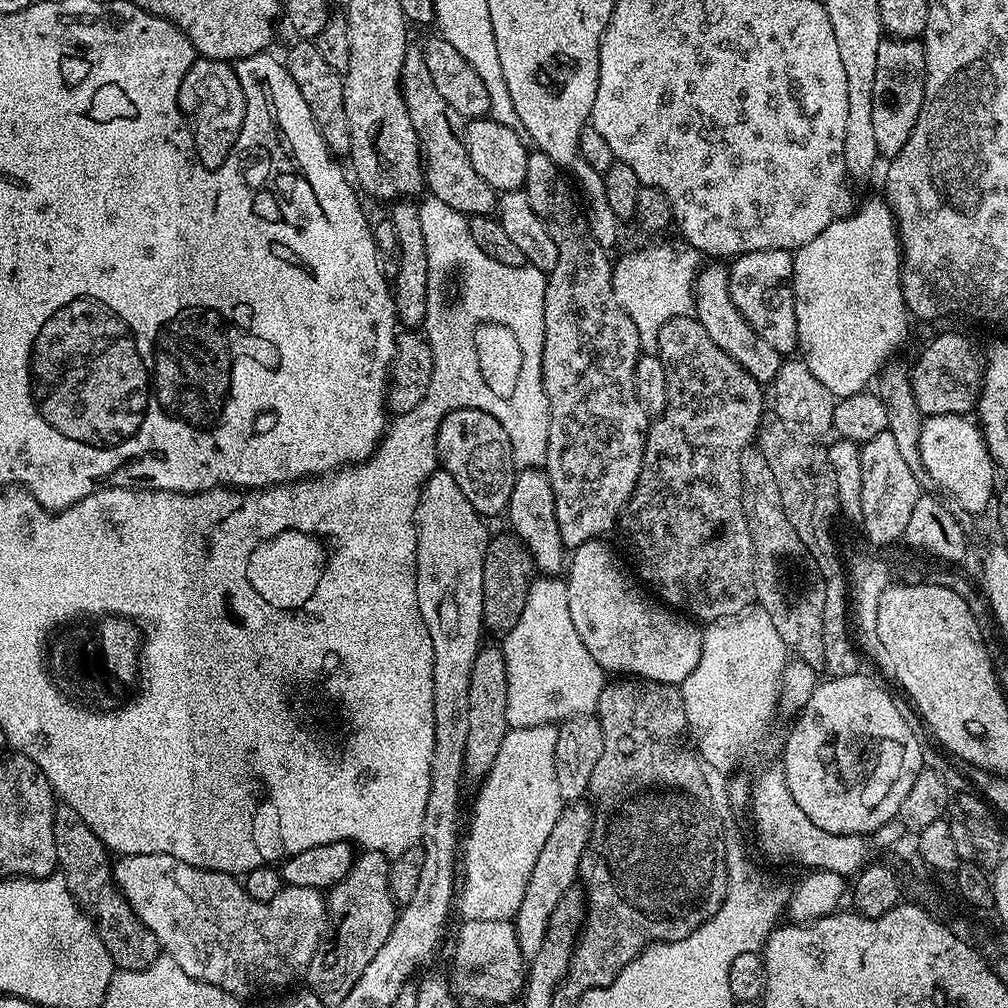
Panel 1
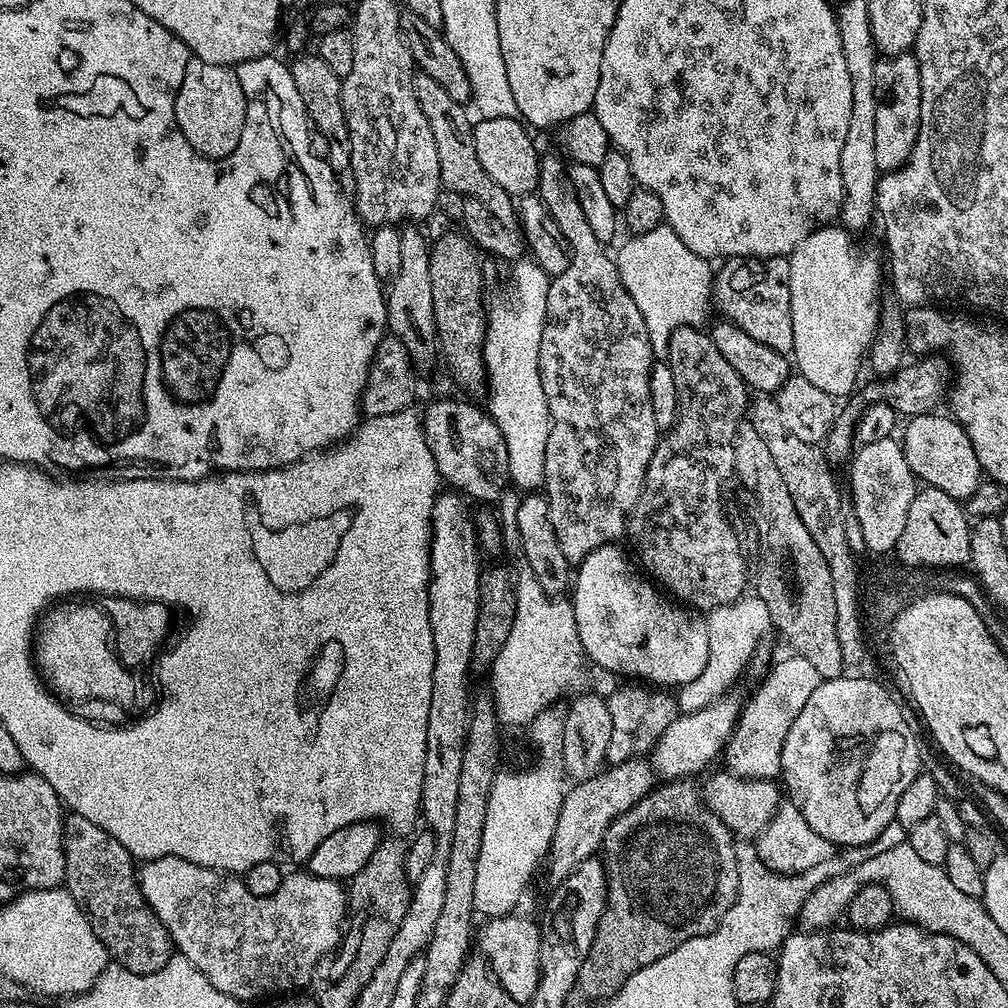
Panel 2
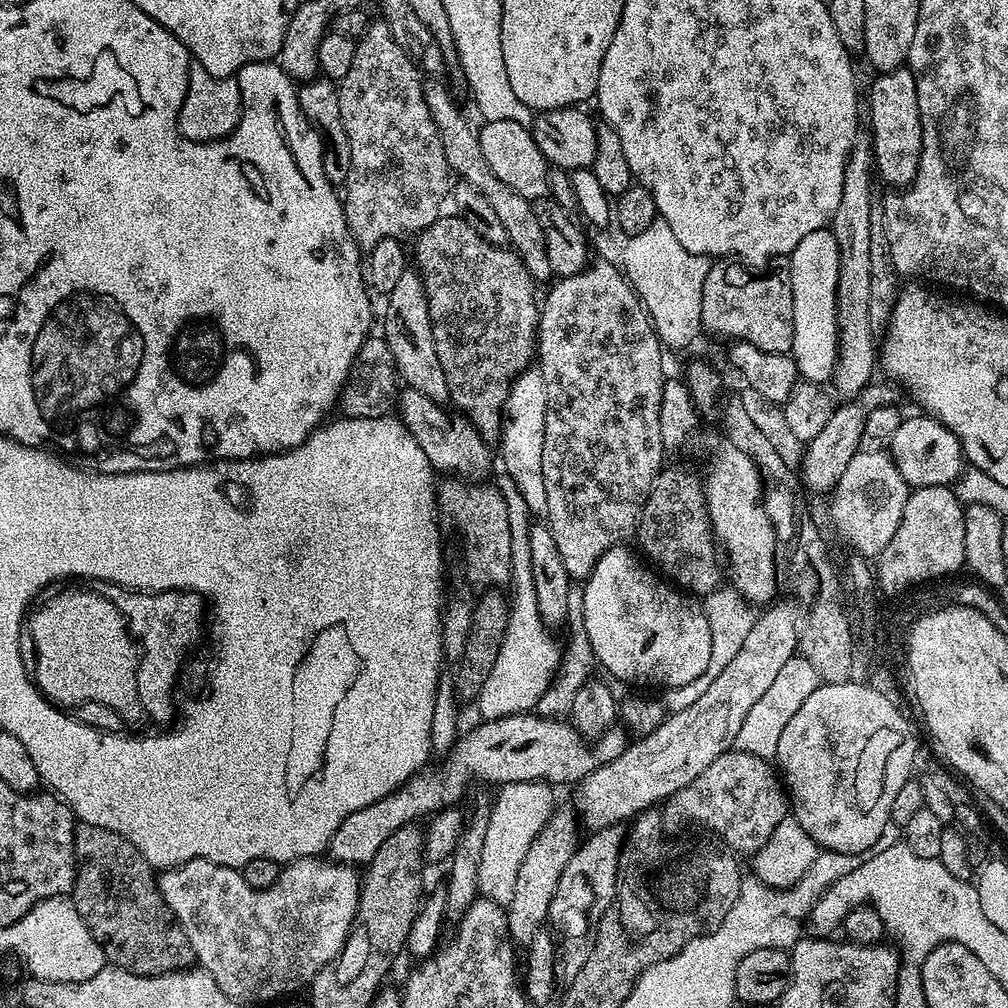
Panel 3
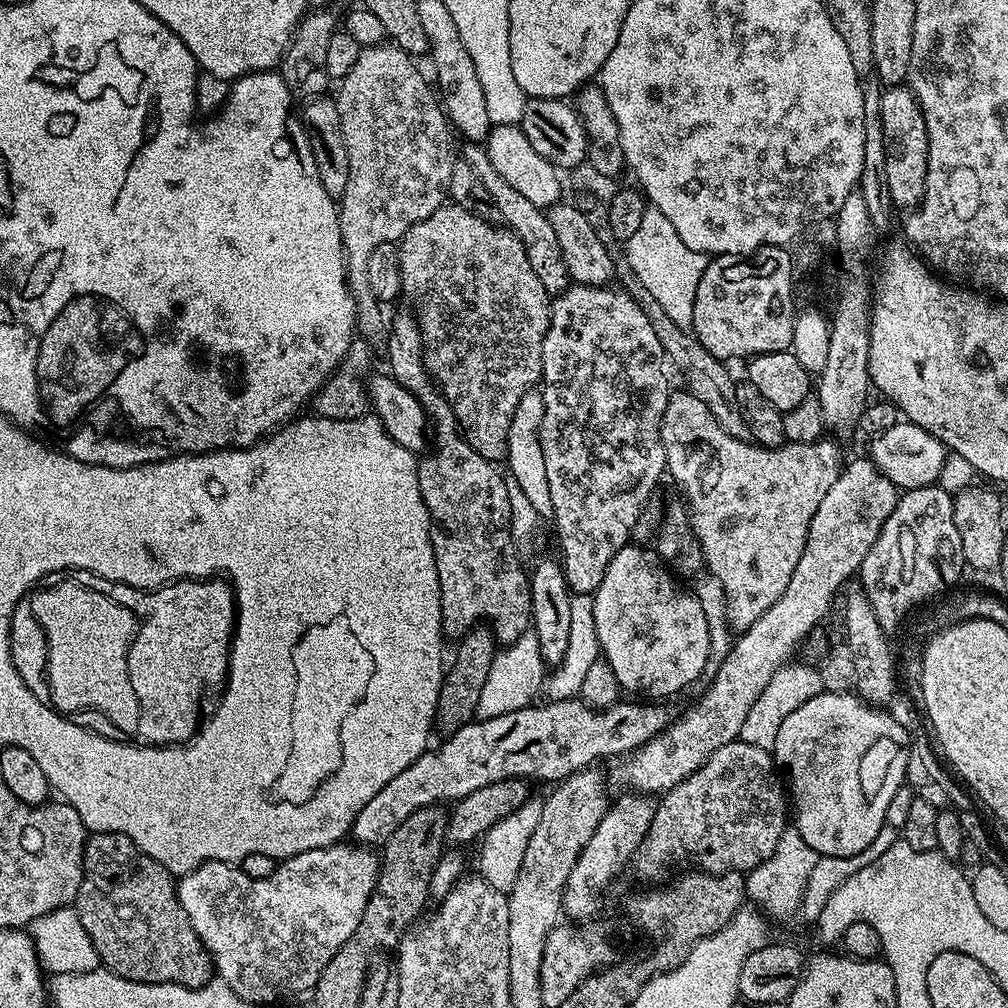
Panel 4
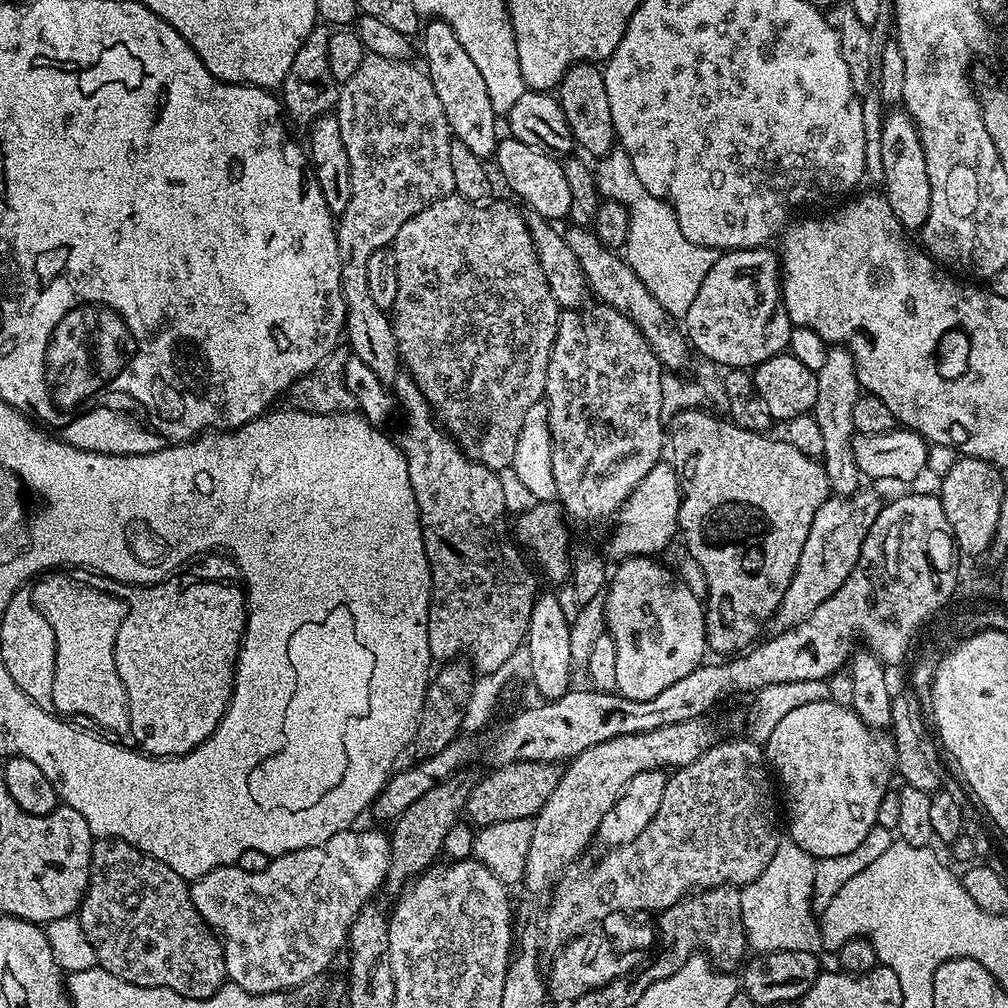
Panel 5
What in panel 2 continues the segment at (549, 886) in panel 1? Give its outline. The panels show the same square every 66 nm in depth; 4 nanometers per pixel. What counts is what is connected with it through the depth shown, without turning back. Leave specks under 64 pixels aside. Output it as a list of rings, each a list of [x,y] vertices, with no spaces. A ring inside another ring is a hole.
[[[633,758],[605,767],[599,774],[573,783],[565,791],[562,810],[558,814],[558,826],[554,826],[554,838],[546,857],[546,868],[548,864],[553,881],[566,879],[583,860],[593,859],[601,851],[609,824],[652,791],[652,768],[644,762],[643,759]]]

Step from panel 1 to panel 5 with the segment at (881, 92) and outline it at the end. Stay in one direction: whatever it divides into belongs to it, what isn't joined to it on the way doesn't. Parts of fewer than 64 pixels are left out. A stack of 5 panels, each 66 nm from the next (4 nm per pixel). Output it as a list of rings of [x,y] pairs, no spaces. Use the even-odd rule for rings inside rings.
[[[892,110],[885,115],[881,146],[885,170],[882,195],[890,202],[894,218],[898,218],[904,229],[919,230],[924,227],[930,214],[930,174],[926,170],[922,138],[918,134],[915,122],[912,121],[911,114],[903,110]]]

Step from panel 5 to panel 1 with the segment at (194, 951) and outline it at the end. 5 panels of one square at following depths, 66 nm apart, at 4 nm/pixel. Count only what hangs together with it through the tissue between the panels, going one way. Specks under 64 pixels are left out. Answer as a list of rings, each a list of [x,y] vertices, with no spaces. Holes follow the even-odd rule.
[[[60,802],[57,803],[54,810],[54,842],[56,843],[58,868],[61,873],[64,871],[64,880],[68,883],[68,892],[77,900],[75,903],[83,909],[96,928],[102,946],[106,946],[113,965],[120,970],[142,970],[155,962],[156,957],[162,952],[160,944],[154,938],[152,931],[137,918],[134,910],[129,906],[127,898],[120,892],[114,875],[113,857],[103,839],[98,835],[97,829],[91,828],[78,814],[78,810],[74,810],[69,804]]]

